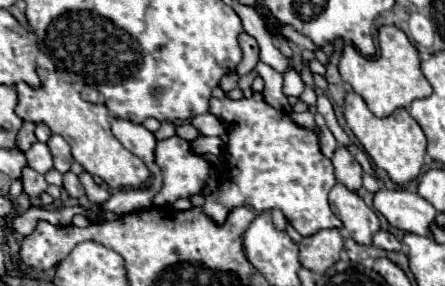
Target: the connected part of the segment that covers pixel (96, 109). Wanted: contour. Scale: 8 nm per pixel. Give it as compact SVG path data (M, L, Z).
M38 69L38 77L42 79L40 89L30 89L26 83L16 83L16 91L18 91L16 115L20 119L32 121L32 123L42 121L52 129L52 133L62 135L70 143L74 159L90 175L96 175L102 181L106 181L110 189L142 189L142 187L146 187L148 181L152 179L152 173L148 171L148 167L144 165L142 159L136 159L136 155L132 155L112 135L110 121L108 121L108 117L110 117L108 109L104 105L84 101L80 97L80 93L68 81L64 81L56 71Z

